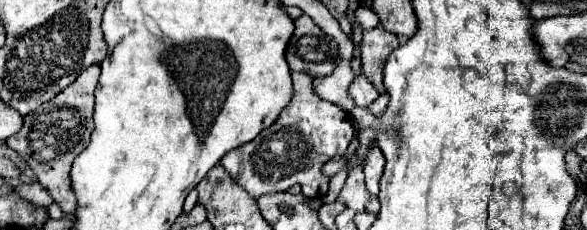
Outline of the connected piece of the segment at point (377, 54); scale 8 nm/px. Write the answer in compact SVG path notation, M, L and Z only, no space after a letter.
M376 27L376 29L364 33L364 39L360 43L360 47L362 47L362 71L368 77L368 81L378 89L378 93L386 93L386 87L382 83L382 69L384 69L386 57L398 45L400 45L398 37L384 31L382 27Z

